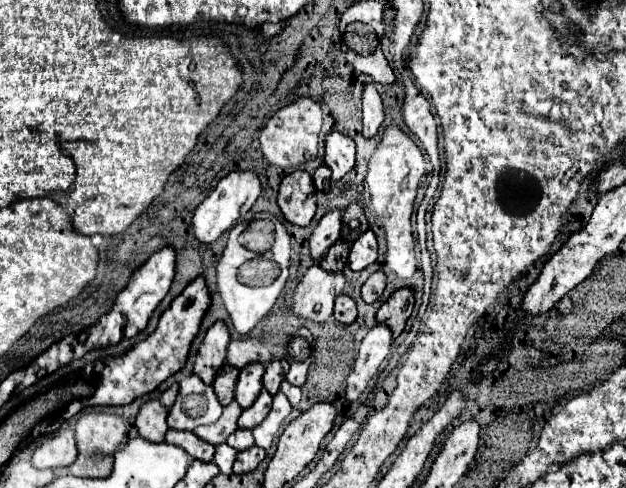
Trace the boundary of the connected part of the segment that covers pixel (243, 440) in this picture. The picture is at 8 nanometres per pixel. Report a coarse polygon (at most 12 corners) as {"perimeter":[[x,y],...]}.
{"perimeter":[[237,428],[227,444],[237,452],[253,446],[249,428]]}

